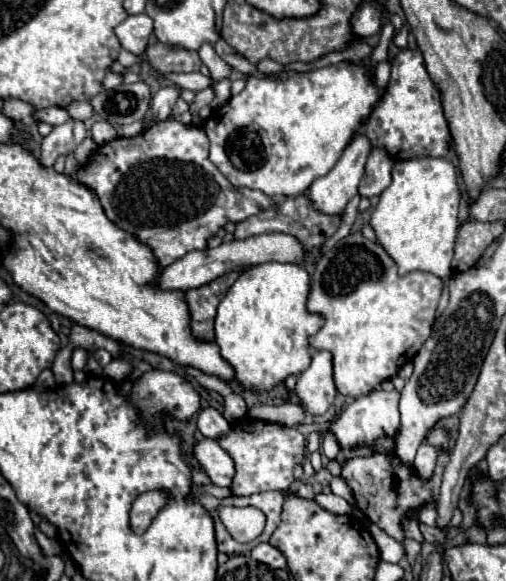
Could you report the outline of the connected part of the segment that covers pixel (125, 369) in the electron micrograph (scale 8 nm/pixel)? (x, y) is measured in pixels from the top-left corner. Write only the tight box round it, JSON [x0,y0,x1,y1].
[103,359,132,382]

